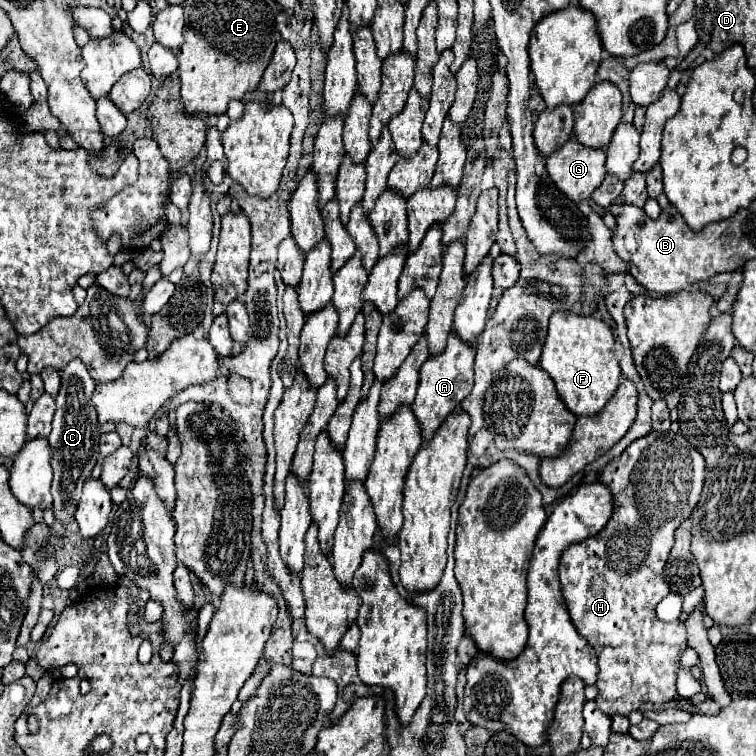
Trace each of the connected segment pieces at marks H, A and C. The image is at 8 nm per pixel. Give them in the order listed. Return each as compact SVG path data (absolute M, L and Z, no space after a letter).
M652 430L648 436L638 438L600 474L600 482L604 482L614 496L614 514L610 522L594 536L594 540L582 540L568 546L560 556L562 594L576 630L598 656L596 704L608 716L628 716L632 710L640 710L642 706L662 706L674 700L678 656L688 646L686 628L682 622L658 620L656 604L670 594L670 588L662 578L662 568L674 546L674 530L680 522L690 518L700 500L704 472L704 456L692 448L682 434L674 436Z
M450 334L446 350L438 356L432 356L432 360L428 358L424 362L424 366L420 368L420 384L418 384L414 404L412 404L412 412L420 424L420 434L422 434L424 442L428 442L434 436L434 432L440 428L440 424L454 410L458 410L460 402L472 392L474 356L476 356L476 348L462 342L456 334Z
M72 360L62 370L62 388L56 396L56 414L52 420L52 432L48 436L50 450L52 450L52 496L54 496L54 518L68 526L74 520L74 512L82 494L84 482L90 478L92 468L100 460L98 452L98 440L100 440L100 424L96 408L92 406L92 394L94 394L94 380L88 374L88 368L82 360Z

